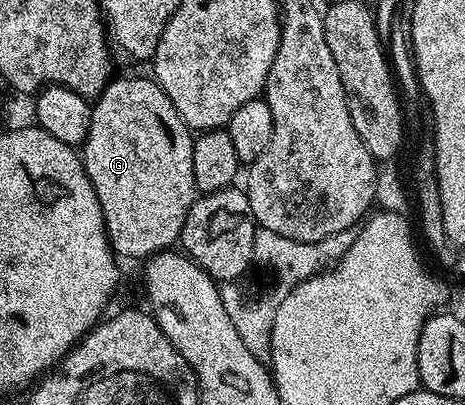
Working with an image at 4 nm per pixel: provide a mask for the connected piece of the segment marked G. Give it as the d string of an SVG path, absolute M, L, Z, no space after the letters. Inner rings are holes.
M112 77L99 97L94 99L87 138L81 145L83 173L89 176L93 192L97 192L107 238L120 259L146 260L162 250L172 249L180 241L185 216L197 197L193 176L194 143L193 132L184 124L177 108L173 108L173 100L165 96L154 77Z

